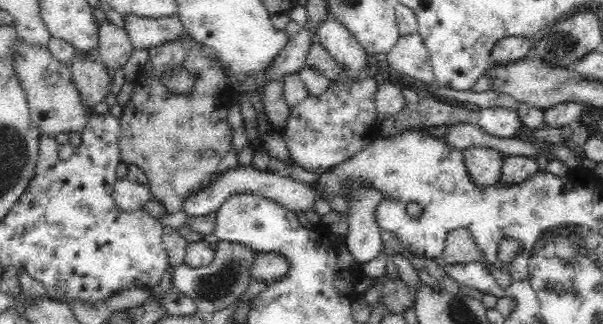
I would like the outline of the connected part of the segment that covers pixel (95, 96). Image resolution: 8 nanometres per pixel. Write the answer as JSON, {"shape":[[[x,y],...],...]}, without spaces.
{"shape":[[[81,59],[70,66],[71,81],[77,90],[80,104],[92,109],[103,102],[111,86],[107,81],[109,74],[105,65]]]}

